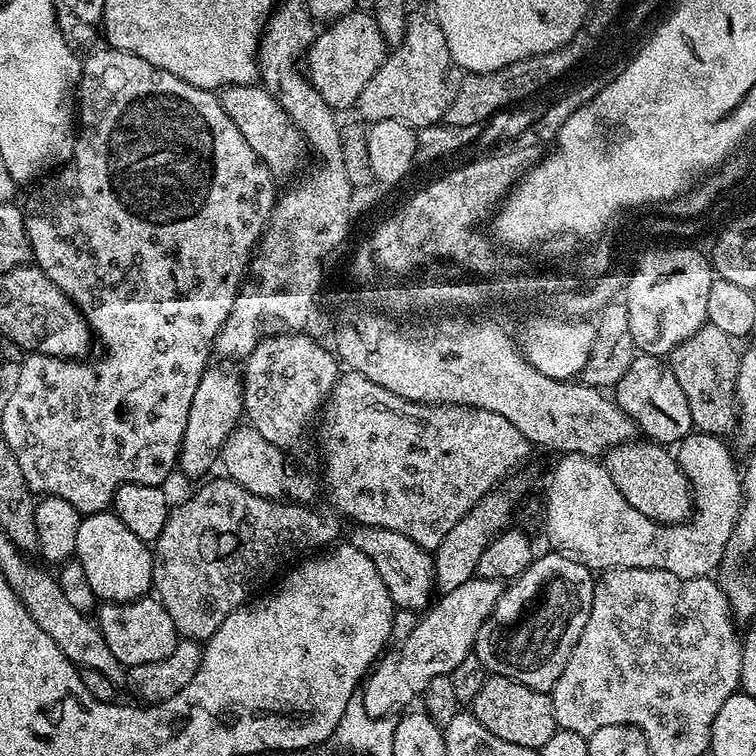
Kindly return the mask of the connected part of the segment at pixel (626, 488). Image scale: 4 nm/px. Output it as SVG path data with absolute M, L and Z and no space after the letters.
M633 438L608 449L602 457L604 469L610 474L618 494L630 502L646 518L659 524L683 524L694 511L692 488L680 468L679 459L667 447L644 438Z

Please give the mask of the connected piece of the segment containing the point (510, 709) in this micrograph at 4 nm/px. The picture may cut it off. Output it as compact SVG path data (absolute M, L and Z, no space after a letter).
M489 675L482 690L478 690L478 694L470 701L470 711L474 719L490 730L490 734L503 738L505 742L514 742L514 746L539 750L546 746L546 742L550 742L558 730L551 695L530 686L522 686L505 676Z

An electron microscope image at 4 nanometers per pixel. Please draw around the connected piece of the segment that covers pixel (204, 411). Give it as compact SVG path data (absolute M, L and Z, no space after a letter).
M215 366L205 368L198 382L198 390L194 390L194 398L190 402L190 414L186 418L186 434L182 434L179 471L181 473L184 471L188 476L207 477L212 463L215 465L220 459L225 438L241 423L243 416L244 382L241 373Z

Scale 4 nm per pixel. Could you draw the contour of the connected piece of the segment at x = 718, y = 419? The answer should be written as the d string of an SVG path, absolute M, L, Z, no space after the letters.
M703 324L694 334L690 334L690 338L686 338L686 342L682 342L674 351L667 357L666 363L671 368L674 378L678 378L678 386L682 386L682 394L686 394L686 403L690 406L690 418L692 419L692 426L695 431L708 432L712 436L721 438L727 437L727 432L731 433L738 424L738 401L736 398L736 379L738 378L738 366L740 365L740 352L736 348L737 341L733 337L722 334L722 330L718 330L718 326L713 324Z

